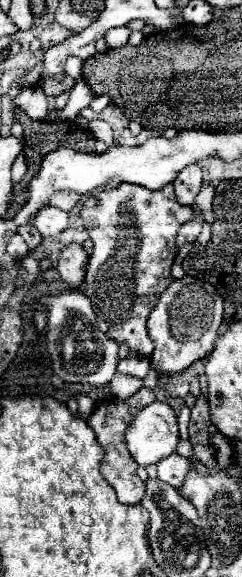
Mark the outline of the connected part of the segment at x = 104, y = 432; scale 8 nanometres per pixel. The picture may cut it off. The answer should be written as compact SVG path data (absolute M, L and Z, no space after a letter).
M142 387L138 393L134 393L130 399L126 401L118 401L118 399L108 399L100 405L96 405L94 413L88 417L88 425L94 429L98 443L102 445L104 459L100 463L100 473L102 477L112 485L112 489L118 495L120 503L140 503L140 497L144 495L144 481L136 475L136 461L132 461L132 457L128 457L128 449L124 445L124 433L130 425L130 421L136 417L136 413L140 413L140 409L144 409L146 405L150 405L154 401L154 391Z

